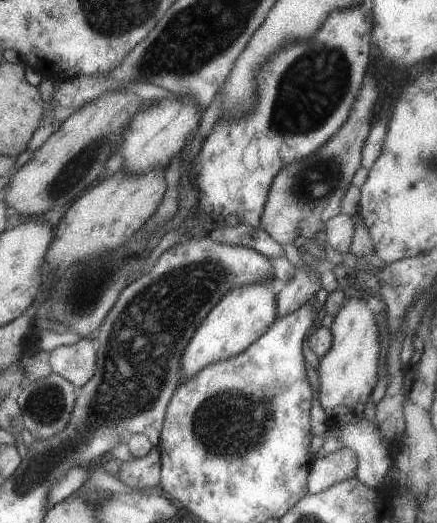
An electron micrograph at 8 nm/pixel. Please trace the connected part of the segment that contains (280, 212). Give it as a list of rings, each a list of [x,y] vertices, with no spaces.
[[[369,71],[364,75],[357,94],[347,111],[345,122],[329,137],[329,140],[322,144],[310,155],[299,160],[283,165],[272,178],[269,192],[266,196],[264,207],[262,208],[259,227],[262,228],[274,241],[279,244],[292,242],[298,235],[300,237],[313,238],[318,231],[325,230],[325,223],[335,215],[340,214],[340,201],[344,194],[351,190],[350,181],[354,173],[360,167],[360,149],[364,145],[364,140],[368,137],[370,130],[370,119],[374,113],[374,103],[379,97],[378,87],[376,87],[376,77]]]

